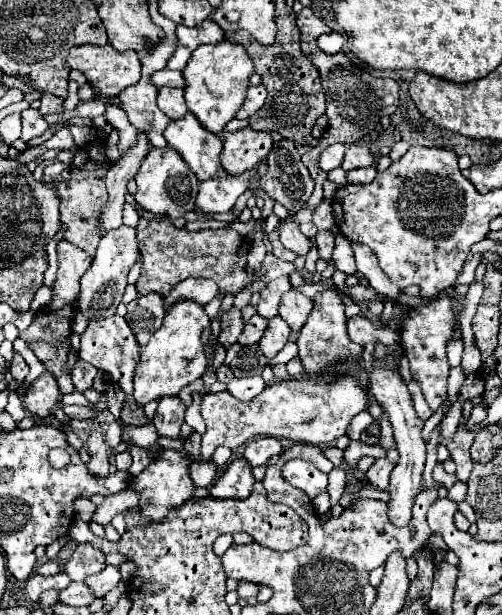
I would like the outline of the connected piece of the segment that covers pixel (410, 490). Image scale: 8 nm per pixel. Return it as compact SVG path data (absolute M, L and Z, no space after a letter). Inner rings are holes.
M373 366L373 372L369 374L369 388L375 394L379 406L389 414L389 420L391 420L393 432L395 432L395 440L397 440L397 452L401 456L399 464L391 472L391 488L389 488L391 500L387 502L387 508L389 508L387 514L389 514L391 524L407 526L411 522L413 502L421 490L421 472L425 466L425 442L421 438L421 430L423 430L425 422L415 416L409 390L403 384L397 370L379 370Z

